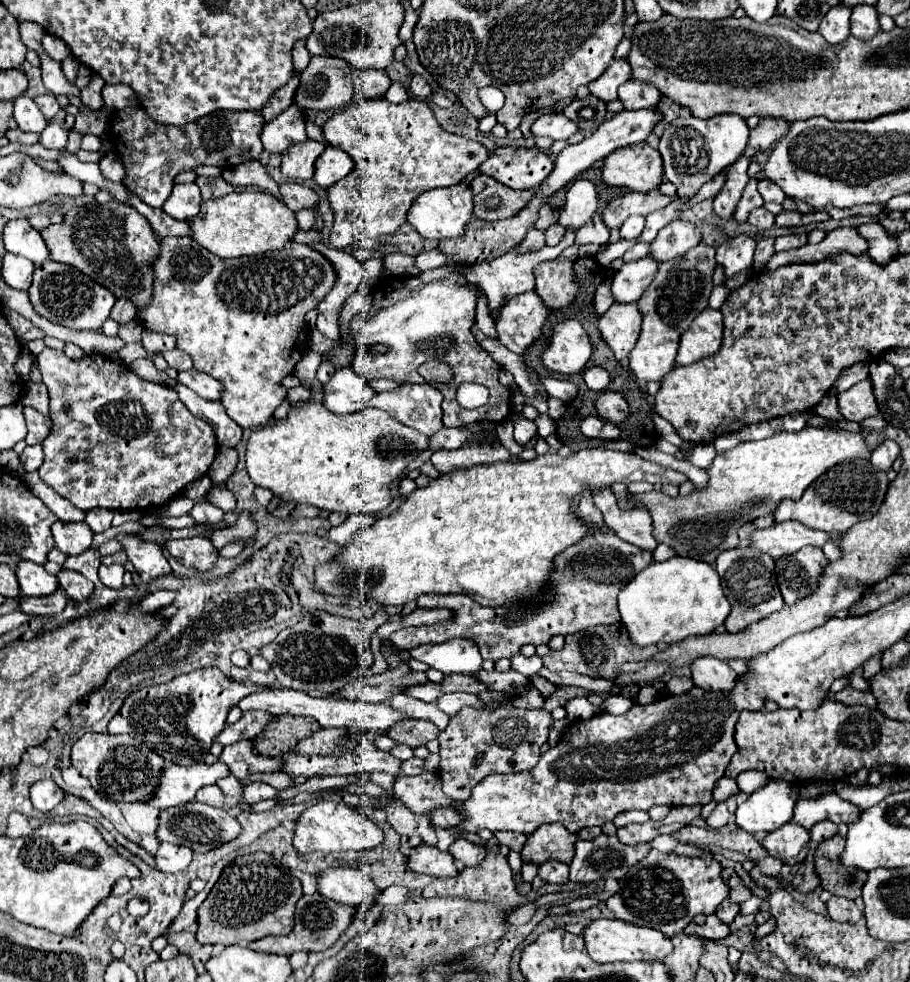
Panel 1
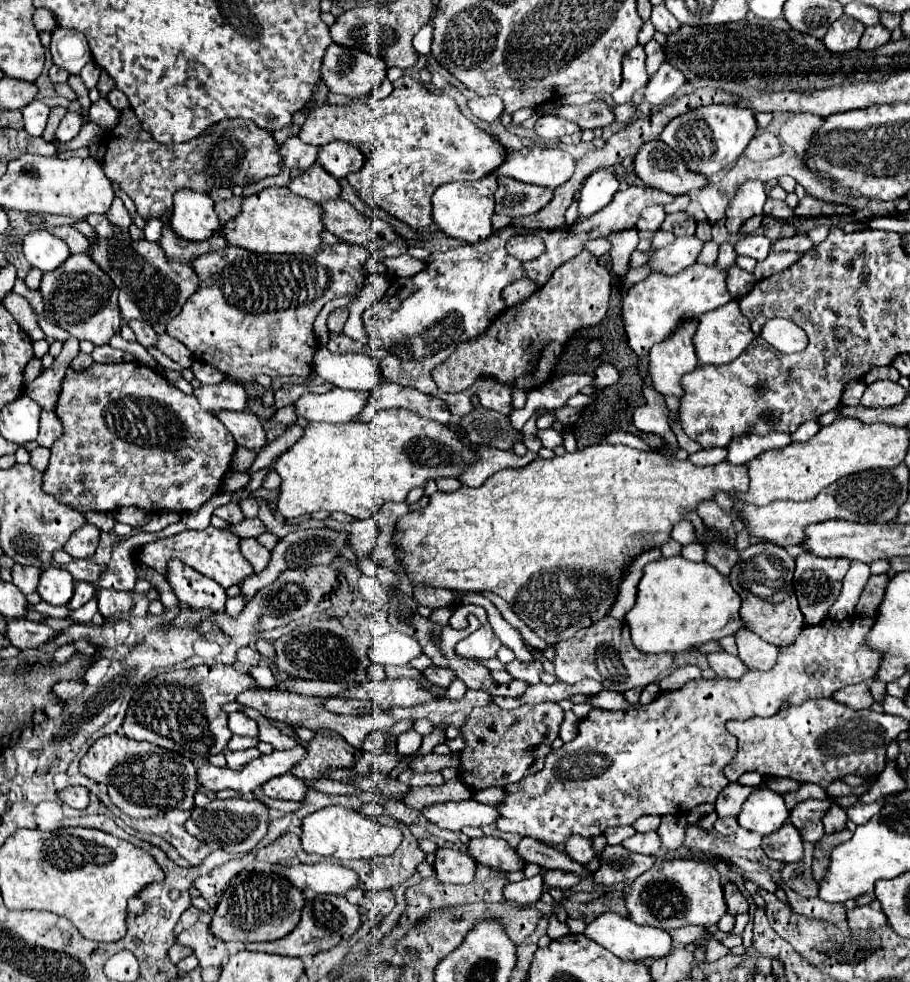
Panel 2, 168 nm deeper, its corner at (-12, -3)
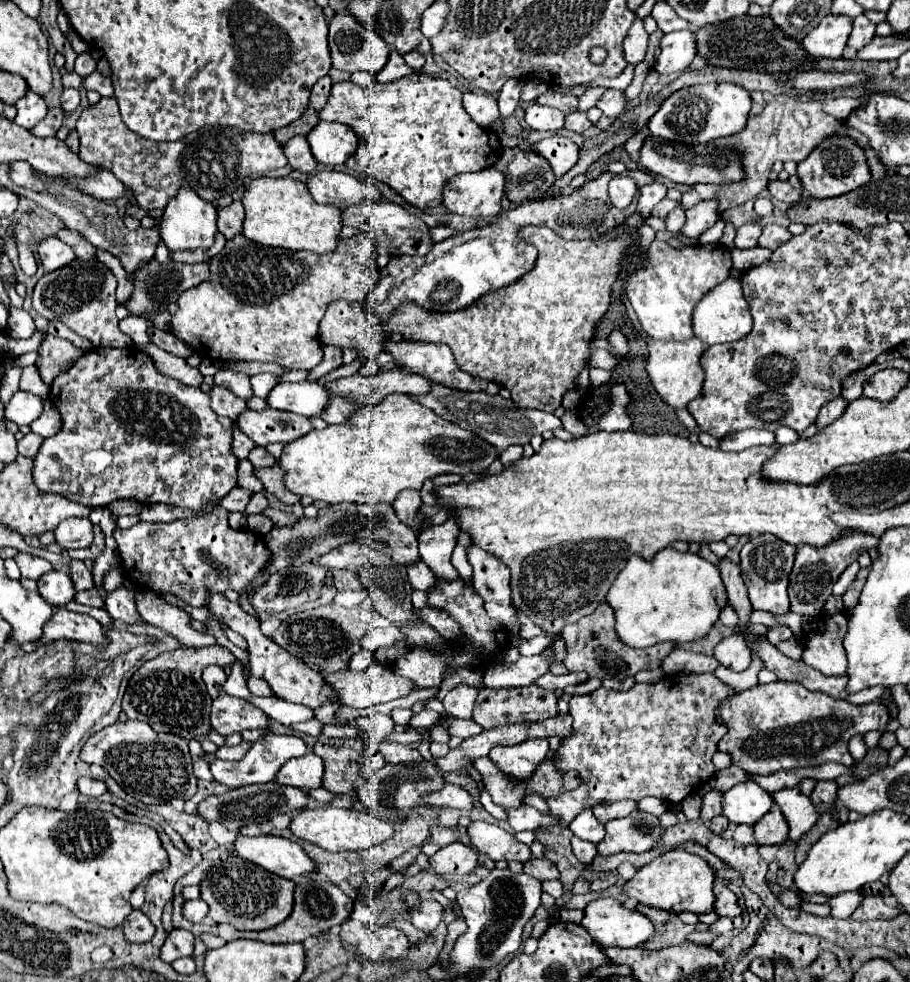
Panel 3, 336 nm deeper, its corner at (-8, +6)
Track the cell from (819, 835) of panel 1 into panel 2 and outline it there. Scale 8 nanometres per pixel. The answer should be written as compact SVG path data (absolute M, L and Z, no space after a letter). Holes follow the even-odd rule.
M831 807L827 811L827 815L823 817L823 825L825 825L825 833L837 833L837 831L843 831L845 829L845 823L847 823L847 813L845 809L841 807Z

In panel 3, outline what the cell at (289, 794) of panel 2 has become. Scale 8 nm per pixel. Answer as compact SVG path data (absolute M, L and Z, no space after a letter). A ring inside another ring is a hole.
M315 752L287 760L277 772L277 782L285 786L299 786L305 790L319 788L323 778L323 760Z

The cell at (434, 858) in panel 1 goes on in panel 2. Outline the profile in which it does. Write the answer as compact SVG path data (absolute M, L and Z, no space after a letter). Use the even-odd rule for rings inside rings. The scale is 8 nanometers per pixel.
M437 849L433 867L437 879L443 883L468 884L475 877L474 860L453 849Z

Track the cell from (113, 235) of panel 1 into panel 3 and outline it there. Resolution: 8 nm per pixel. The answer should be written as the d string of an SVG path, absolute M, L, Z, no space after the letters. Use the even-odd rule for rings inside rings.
M151 260L149 264L141 266L141 270L137 270L137 274L133 276L133 284L135 284L135 292L133 296L127 300L127 310L135 316L143 316L149 314L151 322L155 324L155 328L165 330L165 326L171 320L169 312L157 312L159 306L169 304L169 302L177 302L179 294L201 284L203 280L209 278L209 264L181 264L181 262L171 262L169 266L161 266L157 260Z

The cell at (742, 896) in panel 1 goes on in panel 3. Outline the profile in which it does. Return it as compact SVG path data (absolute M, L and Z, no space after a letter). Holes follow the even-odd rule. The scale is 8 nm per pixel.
M715 882L713 892L715 892L715 904L713 904L715 914L719 914L719 916L739 916L741 914L737 896L725 884Z

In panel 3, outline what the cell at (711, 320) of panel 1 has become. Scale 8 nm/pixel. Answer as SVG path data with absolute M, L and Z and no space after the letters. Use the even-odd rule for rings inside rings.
M731 276L725 282L721 282L721 286L715 286L705 298L701 298L701 302L695 306L695 312L693 312L695 336L703 340L707 346L741 340L751 332L751 326L753 326L753 318L749 312L749 304L743 296L741 280Z

